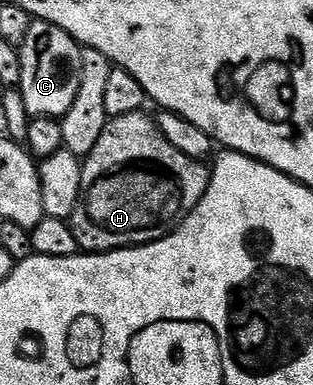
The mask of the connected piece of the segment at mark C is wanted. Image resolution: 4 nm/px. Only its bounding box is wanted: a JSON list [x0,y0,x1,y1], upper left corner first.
[19,19,83,118]

